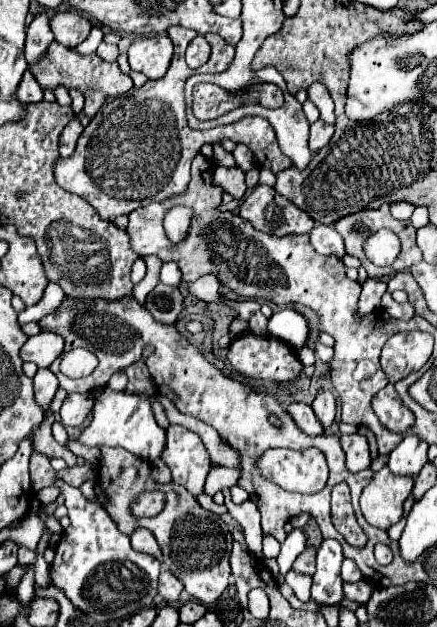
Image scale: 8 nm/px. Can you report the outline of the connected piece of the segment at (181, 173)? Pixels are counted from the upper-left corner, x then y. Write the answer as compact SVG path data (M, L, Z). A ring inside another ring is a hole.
M169 27L167 35L173 41L174 53L165 77L157 81L149 79L141 89L131 89L127 95L107 99L91 123L83 129L75 153L67 159L59 159L55 165L57 183L69 193L83 197L105 221L113 221L119 215L129 215L133 209L145 207L151 201L163 201L167 197L185 193L191 181L189 167L201 145L217 143L223 137L231 139L233 143L245 143L253 151L257 165L267 167L273 173L291 167L289 157L279 149L273 127L263 117L247 116L241 121L207 131L193 131L187 125L183 99L185 79L196 73L223 72L235 53L235 47L231 47L223 37L209 33L205 39L213 49L211 57L198 69L189 69L185 63L185 49L197 33L185 27Z

